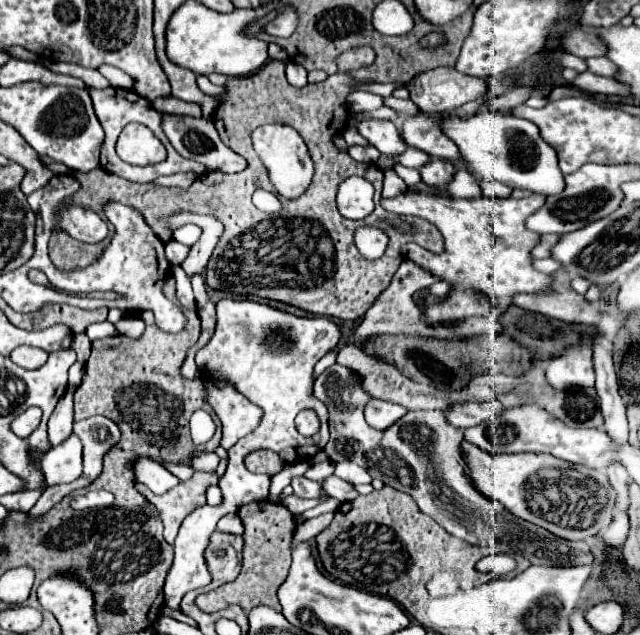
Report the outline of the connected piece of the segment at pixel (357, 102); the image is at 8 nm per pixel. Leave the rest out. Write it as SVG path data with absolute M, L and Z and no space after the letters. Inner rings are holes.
M354 93L354 95L348 95L346 99L348 107L356 113L362 113L362 111L374 111L382 105L382 97L380 95L372 95L372 93Z

